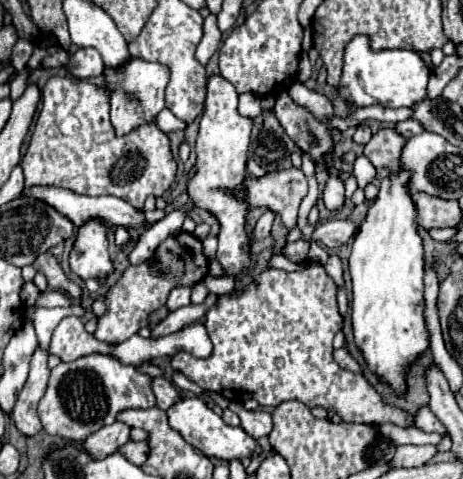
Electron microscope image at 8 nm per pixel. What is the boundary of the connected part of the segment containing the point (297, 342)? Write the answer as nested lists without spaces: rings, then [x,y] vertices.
[[[304,261],[300,271],[282,271],[266,269],[256,275],[244,289],[218,297],[216,305],[208,311],[208,335],[214,343],[214,351],[208,359],[192,357],[186,351],[180,351],[172,357],[174,371],[180,371],[190,381],[202,389],[216,391],[228,401],[246,401],[256,399],[264,407],[276,407],[284,401],[300,401],[306,407],[324,407],[326,411],[338,413],[346,423],[396,423],[400,427],[410,425],[410,415],[386,405],[380,395],[370,387],[370,383],[352,371],[338,367],[332,359],[332,339],[342,329],[342,315],[338,311],[338,285],[326,273],[324,265],[316,261]]]

